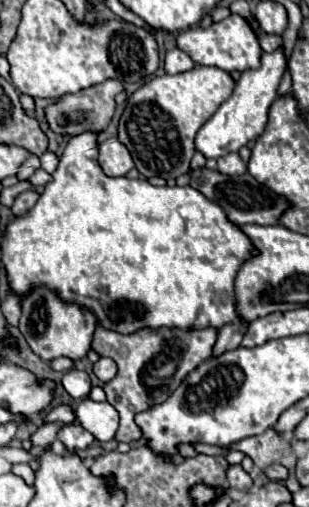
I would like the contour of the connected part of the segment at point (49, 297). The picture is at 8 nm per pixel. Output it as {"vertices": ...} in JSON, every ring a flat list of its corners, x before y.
{"vertices":[[37,288,35,292,31,292,31,296,23,300,19,330,31,350,45,362,51,362,59,356,81,360,91,350,95,326,95,316,91,316,91,312,83,312,83,308,75,304,63,304,53,292,47,292,45,288]]}

